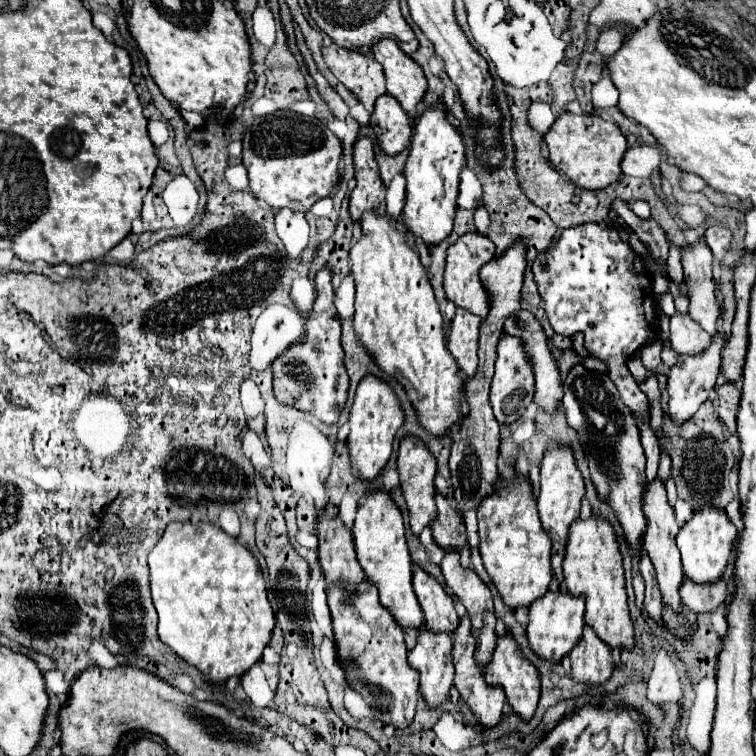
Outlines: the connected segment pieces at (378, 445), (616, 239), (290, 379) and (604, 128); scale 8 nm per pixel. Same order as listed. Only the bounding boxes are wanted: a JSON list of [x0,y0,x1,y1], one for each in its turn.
[[348,374,404,480],[532,222,660,424],[274,270,348,424],[544,112,628,190]]

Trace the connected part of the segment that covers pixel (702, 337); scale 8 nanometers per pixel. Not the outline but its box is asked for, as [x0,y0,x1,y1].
[670,314,711,354]

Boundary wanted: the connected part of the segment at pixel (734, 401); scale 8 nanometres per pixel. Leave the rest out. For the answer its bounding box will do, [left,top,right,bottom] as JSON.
[716,382,740,434]

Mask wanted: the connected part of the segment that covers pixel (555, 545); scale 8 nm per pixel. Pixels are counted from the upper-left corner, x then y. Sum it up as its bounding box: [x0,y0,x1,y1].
[538,444,584,582]

